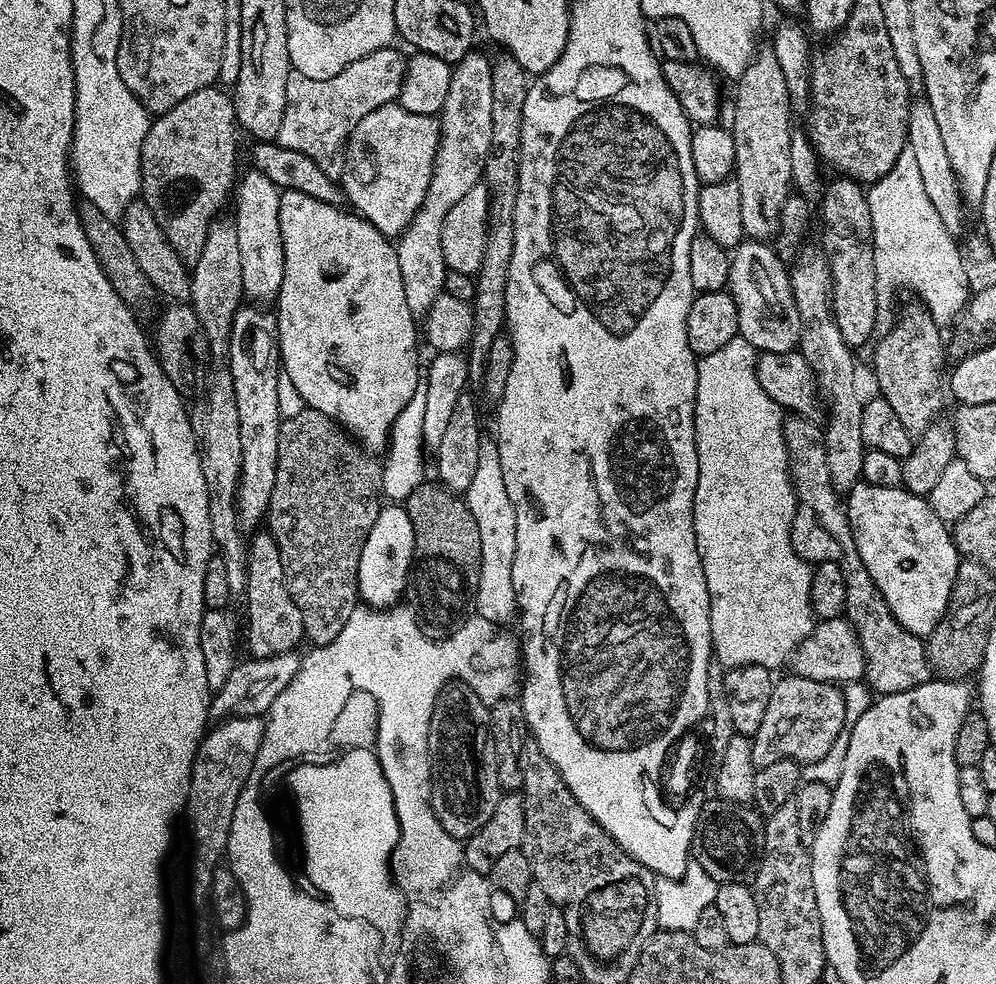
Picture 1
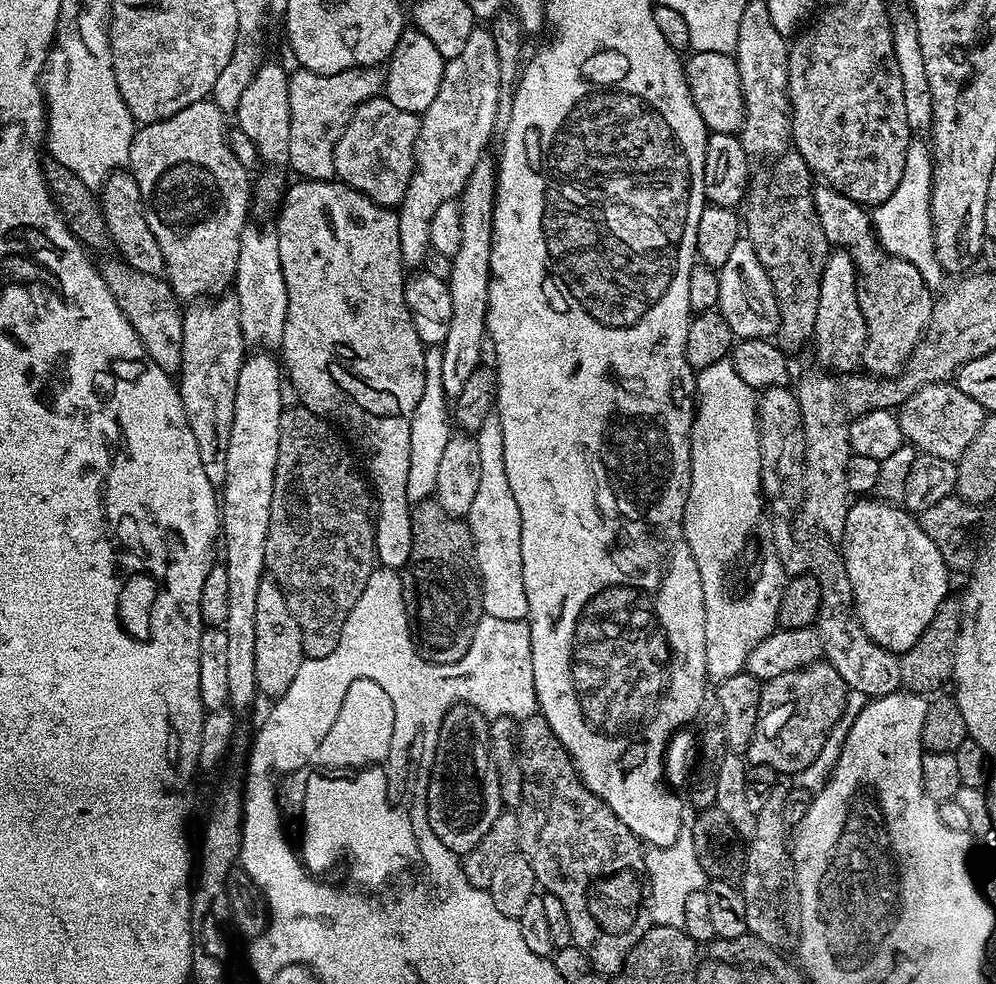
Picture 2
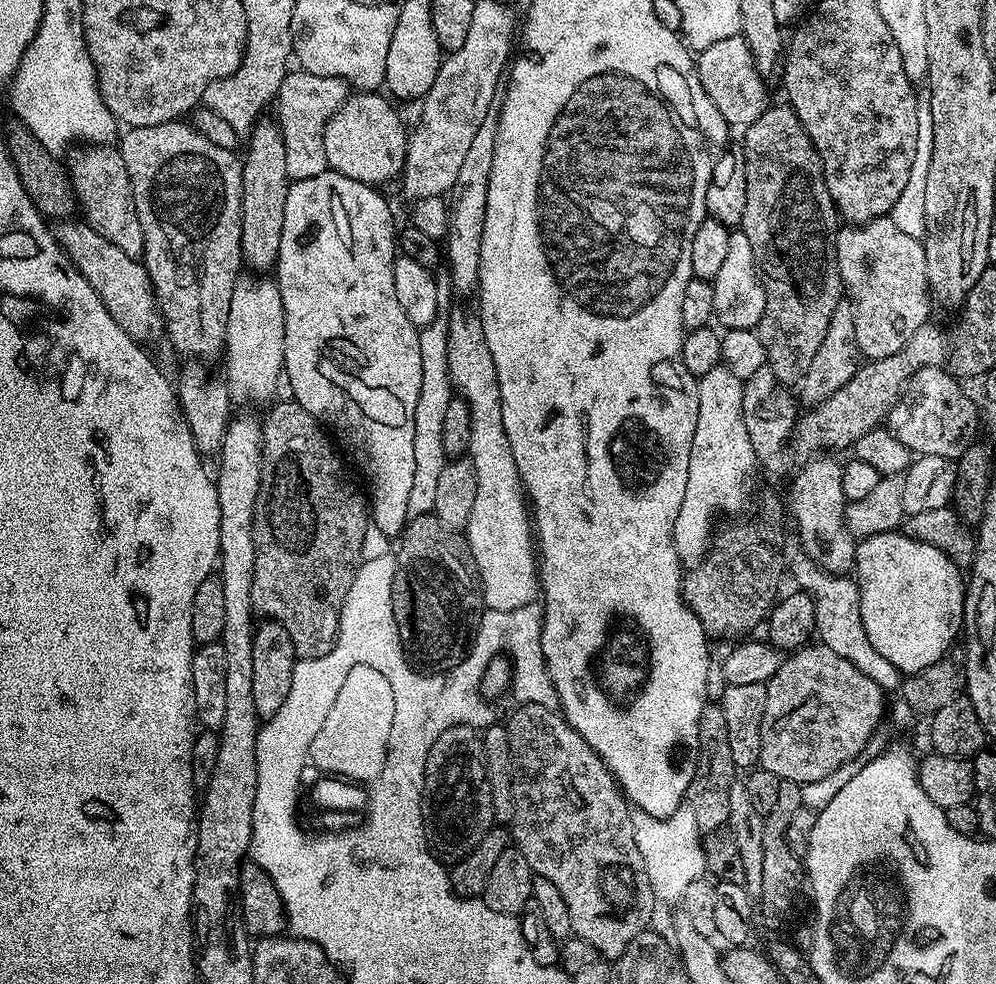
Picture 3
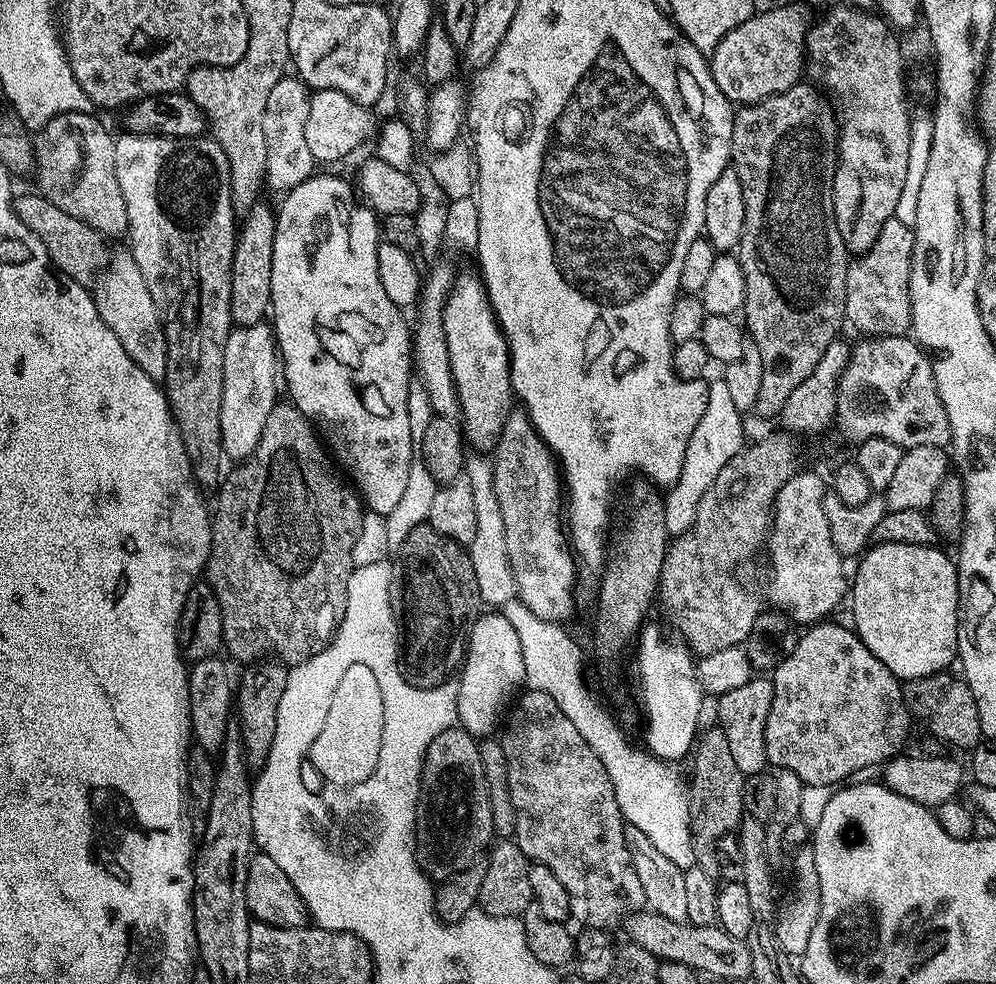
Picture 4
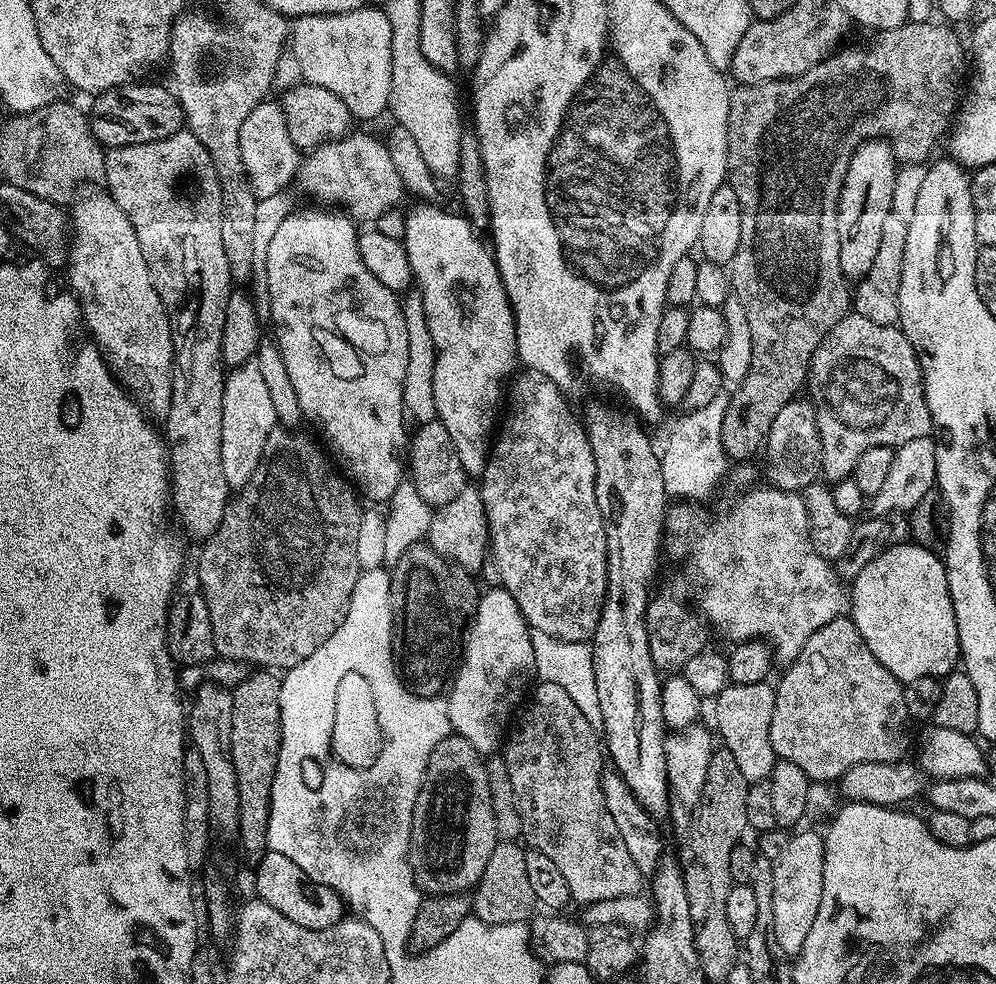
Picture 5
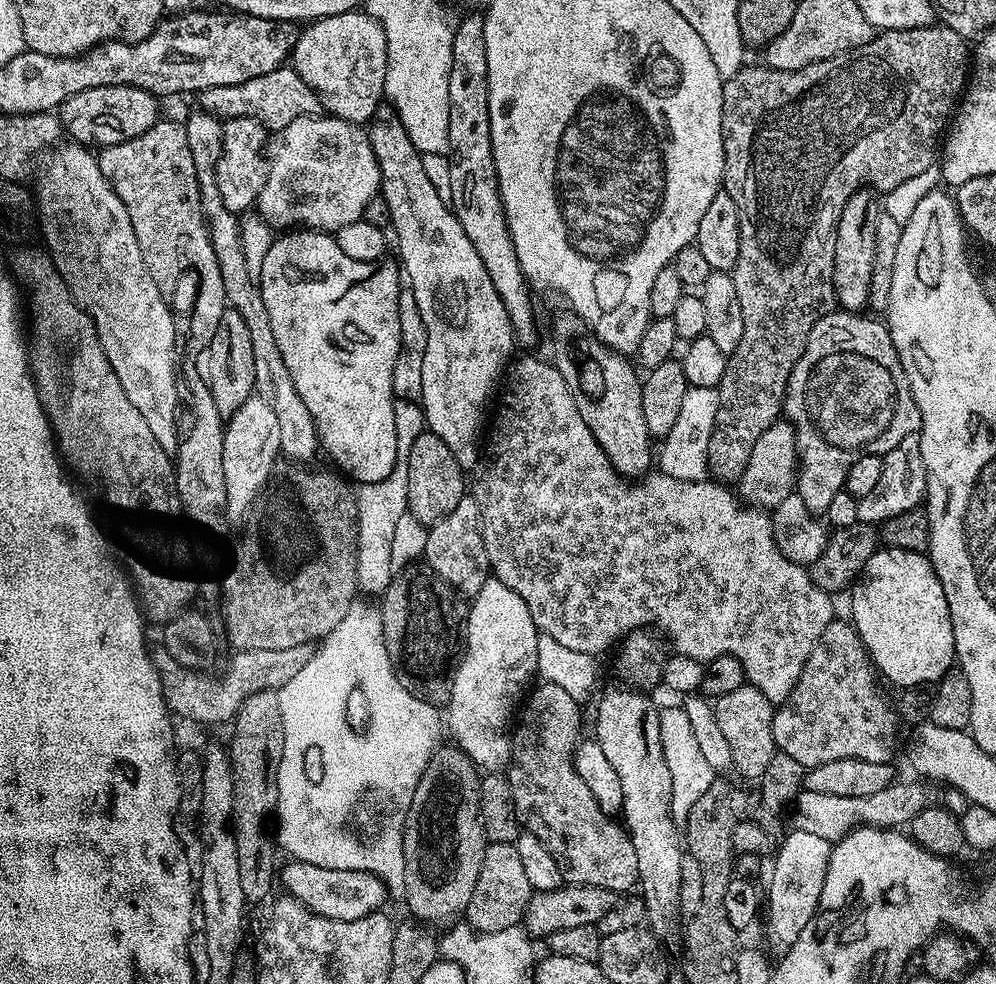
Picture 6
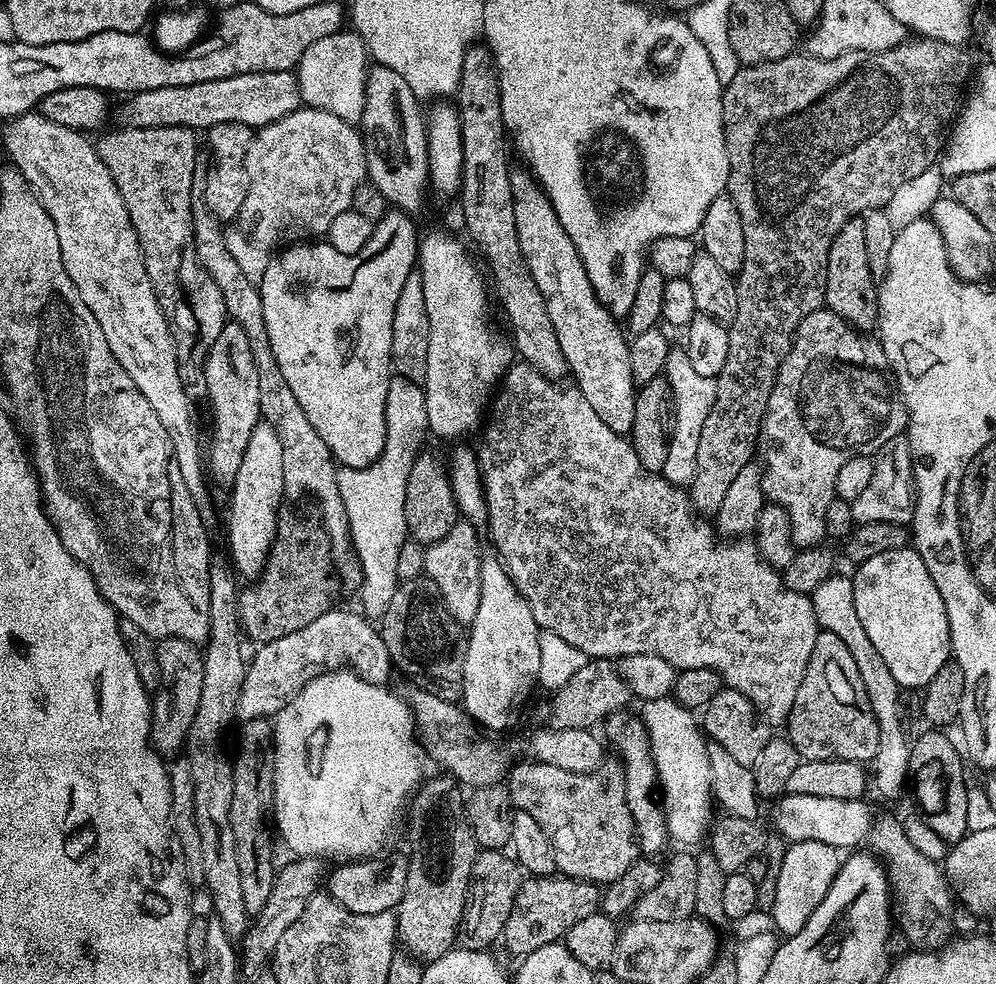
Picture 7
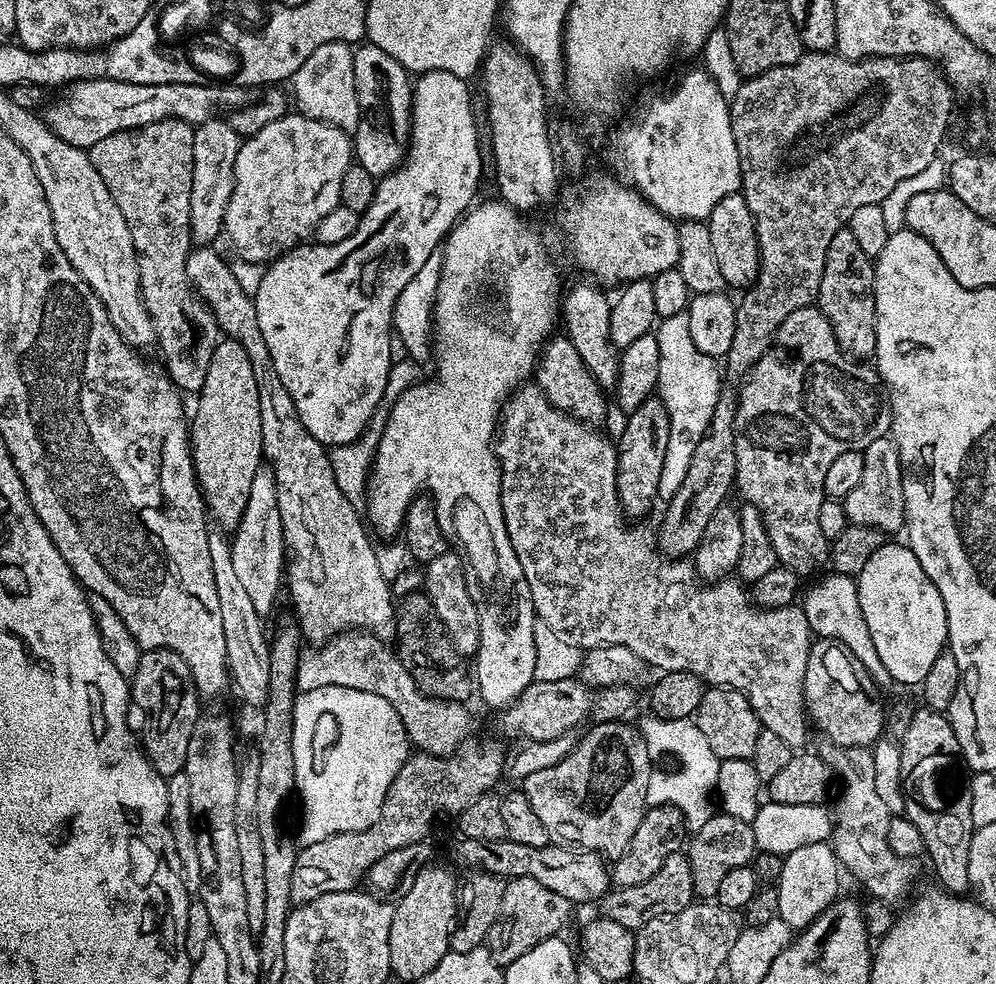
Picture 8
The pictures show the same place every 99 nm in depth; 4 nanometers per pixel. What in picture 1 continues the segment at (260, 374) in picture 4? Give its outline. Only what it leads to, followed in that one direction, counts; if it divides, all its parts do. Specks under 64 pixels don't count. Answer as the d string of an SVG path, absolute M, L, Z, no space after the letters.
M255 170L239 177L234 188L236 216L234 223L238 234L238 251L242 253L242 286L249 301L275 301L280 295L284 277L284 251L282 250L282 226L280 225L280 194L282 189L266 174Z

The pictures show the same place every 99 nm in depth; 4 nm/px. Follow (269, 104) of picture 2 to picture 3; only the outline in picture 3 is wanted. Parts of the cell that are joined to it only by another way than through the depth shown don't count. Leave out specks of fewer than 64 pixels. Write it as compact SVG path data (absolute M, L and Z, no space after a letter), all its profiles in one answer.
M272 118L256 121L248 140L248 153L242 156L242 214L240 215L240 255L243 263L264 274L275 269L278 250L282 246L282 218L286 214L286 194L290 183L286 174L286 146L282 142L280 126Z

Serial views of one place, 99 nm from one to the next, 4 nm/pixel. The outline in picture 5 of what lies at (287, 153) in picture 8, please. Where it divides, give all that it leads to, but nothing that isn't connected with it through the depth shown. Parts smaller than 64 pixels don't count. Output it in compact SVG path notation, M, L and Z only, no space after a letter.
M355 130L349 131L347 134L340 137L338 140L326 140L323 144L317 144L315 148L311 149L301 159L300 168L296 171L294 179L295 187L300 187L302 191L308 196L317 196L319 203L324 206L339 206L347 215L351 216L353 221L361 222L360 220L368 220L368 222L374 222L381 214L382 210L390 210L397 207L401 203L400 199L406 196L403 180L399 177L398 169L394 166L393 159L390 158L390 150L388 149L383 139L375 140L372 136L367 136L364 132L355 132Z

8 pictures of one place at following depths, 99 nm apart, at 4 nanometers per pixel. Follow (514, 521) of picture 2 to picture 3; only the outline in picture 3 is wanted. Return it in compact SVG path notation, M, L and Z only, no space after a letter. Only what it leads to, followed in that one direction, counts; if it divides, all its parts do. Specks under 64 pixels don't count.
M475 315L456 316L449 322L446 355L448 376L452 379L455 391L472 407L470 459L478 478L478 494L474 494L474 506L470 509L466 529L468 545L476 563L476 571L481 577L485 607L509 612L521 606L533 604L539 597L538 552L534 547L534 525L530 519L530 508L526 503L524 485L520 482L518 466L510 450L510 438L506 438L506 426L502 426L500 387L494 358L490 354L490 346L486 346L484 331Z

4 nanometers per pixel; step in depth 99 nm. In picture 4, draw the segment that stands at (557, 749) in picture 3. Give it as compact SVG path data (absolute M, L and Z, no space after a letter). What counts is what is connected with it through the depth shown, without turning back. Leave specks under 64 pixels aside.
M531 690L525 691L519 697L515 707L511 709L507 720L508 729L505 730L504 736L502 735L502 743L504 745L504 753L506 754L508 789L510 790L510 798L514 802L514 810L516 811L516 834L514 842L522 850L522 854L528 856L529 861L541 864L542 866L550 866L550 870L554 870L554 874L558 877L558 882L562 882L566 894L570 894L571 919L573 921L577 920L577 925L585 928L612 930L612 927L616 923L617 927L621 921L631 916L633 912L643 909L645 902L644 895L642 894L642 882L638 882L638 874L632 865L632 855L626 842L626 834L624 833L626 827L625 818L620 813L614 788L610 784L609 775L606 774L602 762L598 762L598 754L594 754L594 750L590 750L590 746L586 746L586 738L582 738L582 734L578 734L577 728L574 727L574 722L570 722L570 718L560 709L558 702L554 702L554 698L550 698L550 694L533 692Z

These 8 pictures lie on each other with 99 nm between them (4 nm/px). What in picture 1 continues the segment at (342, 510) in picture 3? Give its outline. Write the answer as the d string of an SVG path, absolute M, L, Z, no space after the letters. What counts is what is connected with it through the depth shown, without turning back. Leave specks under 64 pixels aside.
M305 406L298 414L281 419L278 474L274 474L274 494L270 494L266 528L274 542L278 542L286 586L294 598L294 606L298 606L298 614L302 614L304 635L313 640L313 645L334 642L342 634L346 618L358 607L358 562L366 534L370 534L370 526L374 526L380 513L383 487L381 461L326 414Z

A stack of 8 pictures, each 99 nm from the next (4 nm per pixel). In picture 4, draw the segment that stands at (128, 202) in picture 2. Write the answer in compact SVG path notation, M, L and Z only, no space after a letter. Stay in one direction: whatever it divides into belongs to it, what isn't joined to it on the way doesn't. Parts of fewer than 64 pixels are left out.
M63 112L46 122L34 136L34 147L36 149L36 163L34 165L35 187L40 195L46 197L58 210L66 210L78 222L86 222L101 236L123 237L128 231L128 219L126 218L126 202L122 199L122 189L118 187L118 174L114 174L114 136L108 133L108 128L87 112Z

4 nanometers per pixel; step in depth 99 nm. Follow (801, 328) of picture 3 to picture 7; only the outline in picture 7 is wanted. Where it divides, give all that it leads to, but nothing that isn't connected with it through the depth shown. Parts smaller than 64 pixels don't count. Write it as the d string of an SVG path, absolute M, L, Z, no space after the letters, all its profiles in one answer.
M906 38L890 50L847 52L829 60L814 58L807 54L793 54L786 58L778 58L774 62L742 66L738 74L734 74L734 78L730 78L730 82L723 85L722 122L728 151L726 192L731 196L734 206L738 206L738 214L742 218L742 238L746 238L746 254L740 271L734 276L738 294L738 314L728 328L730 351L726 354L726 362L722 365L722 370L714 378L716 382L714 406L710 406L710 414L706 414L706 422L702 422L702 434L698 441L698 466L694 470L694 478L690 485L692 506L701 516L715 517L718 506L722 506L722 498L726 495L728 487L734 483L734 478L742 471L742 466L749 464L757 451L760 424L768 409L770 394L774 390L777 378L780 377L782 362L786 354L790 354L802 318L806 318L806 314L814 310L825 307L826 266L830 258L830 242L834 242L838 230L842 230L842 226L846 226L848 220L863 217L865 212L871 212L874 208L884 208L890 202L890 198L894 198L894 190L898 190L902 182L910 182L910 178L922 174L922 170L931 168L937 163L942 152L946 129L953 123L962 104L962 93L965 91L964 79L968 75L969 79L974 72L972 60L964 51L965 49L959 44L923 38Z

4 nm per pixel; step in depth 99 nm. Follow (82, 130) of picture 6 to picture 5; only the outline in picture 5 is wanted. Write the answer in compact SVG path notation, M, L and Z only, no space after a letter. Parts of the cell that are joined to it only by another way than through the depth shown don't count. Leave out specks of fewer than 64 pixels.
M146 80L122 84L99 93L95 100L89 124L101 147L107 149L161 140L181 131L184 124L181 104L167 85L148 84Z

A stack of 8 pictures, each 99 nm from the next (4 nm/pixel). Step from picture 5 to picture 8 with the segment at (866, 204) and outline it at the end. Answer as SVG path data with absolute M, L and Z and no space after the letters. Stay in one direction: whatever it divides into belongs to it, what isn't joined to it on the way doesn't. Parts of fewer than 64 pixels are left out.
M846 226L842 230L838 230L838 234L834 234L834 239L830 242L830 250L826 250L826 266L822 270L822 286L818 286L818 294L816 295L816 304L820 313L826 318L826 322L830 322L830 326L834 330L834 336L838 338L838 346L847 356L857 362L864 362L876 355L876 266L873 257L866 255L858 242L854 239L854 234Z

